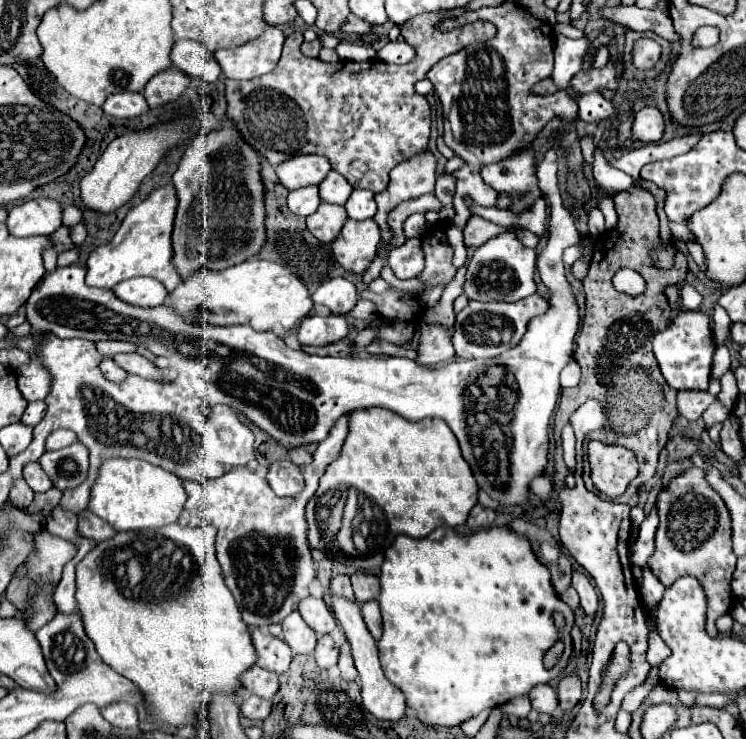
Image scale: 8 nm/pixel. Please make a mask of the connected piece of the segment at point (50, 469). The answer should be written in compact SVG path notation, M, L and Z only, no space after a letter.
M75 441L57 451L45 451L39 459L43 471L53 481L53 487L65 491L83 483L89 469L89 451L83 443Z

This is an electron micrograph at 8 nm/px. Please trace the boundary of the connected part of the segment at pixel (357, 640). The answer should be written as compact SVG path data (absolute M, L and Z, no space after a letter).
M331 593L331 609L333 609L333 615L335 619L341 623L343 631L345 631L345 637L351 645L351 653L353 653L353 659L355 659L355 667L359 671L359 677L361 677L361 695L363 695L363 707L365 711L373 713L377 719L385 719L385 721L399 721L403 715L405 715L405 695L391 683L385 679L383 671L381 671L381 665L379 665L379 657L377 657L377 645L375 645L375 639L371 637L371 633L367 631L367 625L361 617L361 609L359 609L359 603L357 601L349 601L341 595L335 595Z

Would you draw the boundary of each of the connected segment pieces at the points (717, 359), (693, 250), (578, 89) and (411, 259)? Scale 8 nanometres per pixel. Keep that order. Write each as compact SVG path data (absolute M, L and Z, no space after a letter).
M717 345L715 349L715 357L713 357L713 371L711 371L711 377L713 379L721 379L725 375L725 371L729 369L729 351L725 345Z
M697 242L687 243L686 245L693 260L697 263L701 270L705 270L705 256L701 245Z
M609 61L603 69L595 69L591 67L591 71L583 73L579 71L577 77L571 79L571 91L577 97L583 93L591 93L591 91L599 91L599 89L617 89L617 75L615 75L615 67Z
M407 239L401 247L395 247L387 259L393 273L399 279L417 277L425 267L425 255L421 249L421 239Z

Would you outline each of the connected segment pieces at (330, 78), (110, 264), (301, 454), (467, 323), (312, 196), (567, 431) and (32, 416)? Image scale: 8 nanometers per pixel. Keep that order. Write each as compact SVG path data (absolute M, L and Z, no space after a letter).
M433 11L413 17L399 25L401 33L405 33L405 41L415 49L415 57L405 65L393 65L385 61L341 61L337 65L323 63L321 59L311 59L301 53L303 33L293 31L285 43L283 53L277 67L257 79L251 81L225 81L225 99L227 99L227 119L235 123L235 129L241 133L245 143L255 147L273 167L279 163L305 153L317 153L329 159L331 167L341 173L353 189L369 189L373 193L385 191L389 185L389 171L427 151L429 145L429 125L431 125L431 107L423 95L415 93L415 83L427 77L427 71L443 57L453 55L467 47L467 43L483 43L483 39L491 39L495 35L495 27L487 21L467 23L463 27L441 31L439 25L445 19L451 19L451 11Z
M173 185L159 187L143 203L133 207L127 213L127 217L123 219L115 237L109 243L97 247L89 255L89 259L87 259L87 285L113 291L113 287L125 279L149 275L149 277L159 279L165 285L165 289L171 291L171 287L175 287L179 281L179 271L171 263L171 259L173 259L171 231L173 231L175 209L177 209L177 195L175 195Z
M307 445L307 447L297 447L295 451L289 451L289 459L295 463L295 465L309 465L313 461L313 451L315 451L315 445Z
M533 293L521 301L515 301L515 303L469 301L469 305L457 313L457 321L455 321L453 345L455 345L457 357L461 357L461 359L489 359L489 357L501 355L503 351L515 347L523 339L523 335L527 331L527 323L533 317L547 313L547 307L549 307L549 301L537 293Z
M303 187L299 191L291 191L287 197L289 211L301 217L309 217L319 207L319 203L321 199L319 199L317 187Z
M565 425L561 429L563 459L567 463L567 467L573 471L575 469L575 435L571 425Z
M33 401L33 403L29 403L27 405L27 409L25 409L25 413L23 413L23 423L27 423L27 425L31 425L31 427L35 427L41 419L43 419L43 415L45 415L45 409L47 409L47 405L45 405L45 401Z

